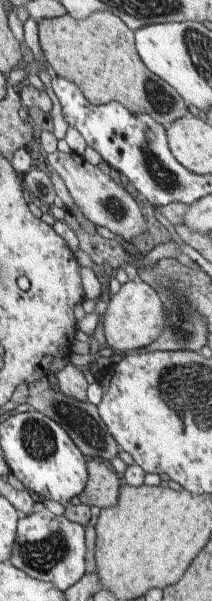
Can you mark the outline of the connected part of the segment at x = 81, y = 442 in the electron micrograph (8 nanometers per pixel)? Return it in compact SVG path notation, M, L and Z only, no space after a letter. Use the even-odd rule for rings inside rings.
M47 377L38 379L36 383L27 384L27 387L29 391L28 399L26 399L28 405L32 405L36 412L42 412L56 421L68 433L74 445L78 447L87 459L99 458L109 463L110 459L118 456L120 447L114 441L114 437L110 435L108 429L106 429L96 405L89 401L76 401L76 399L66 397L59 389L50 387Z

